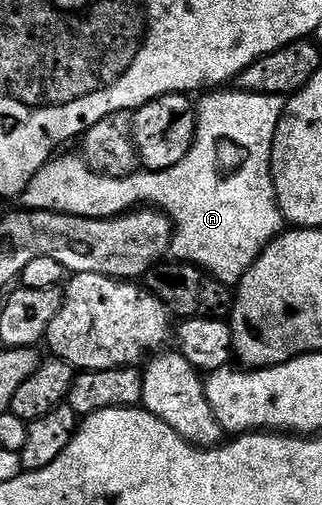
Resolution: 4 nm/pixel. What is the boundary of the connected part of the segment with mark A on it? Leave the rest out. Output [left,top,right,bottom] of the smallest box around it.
[19,89,286,285]

